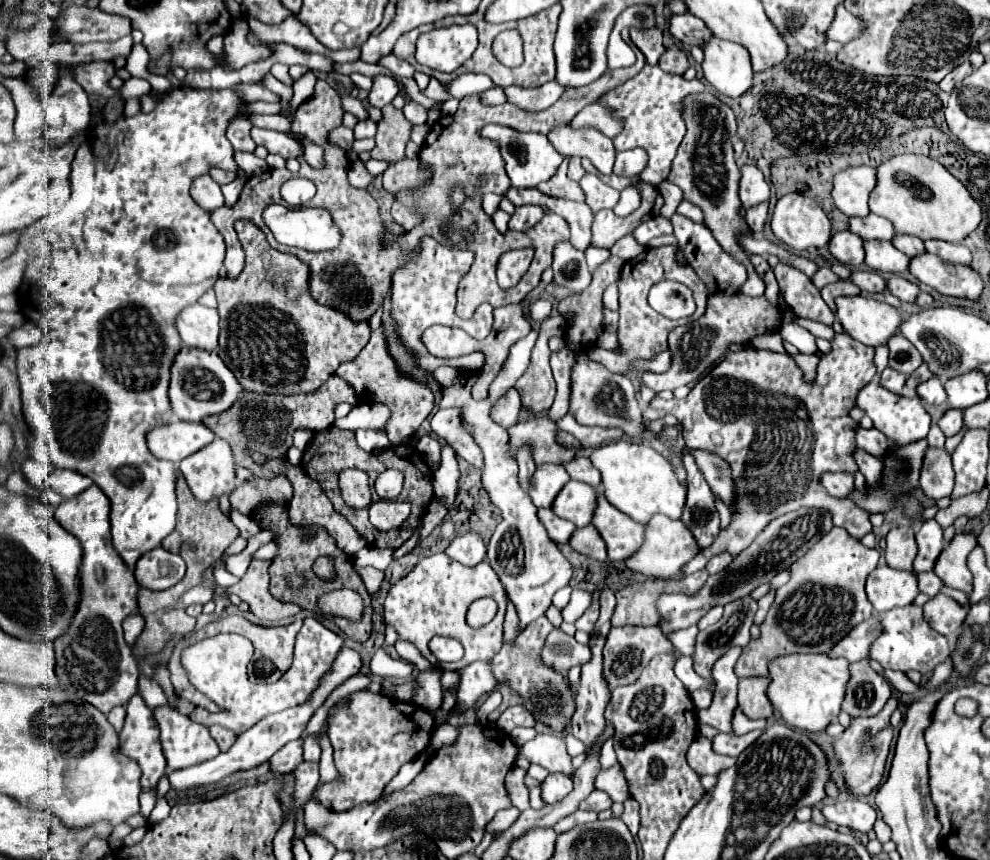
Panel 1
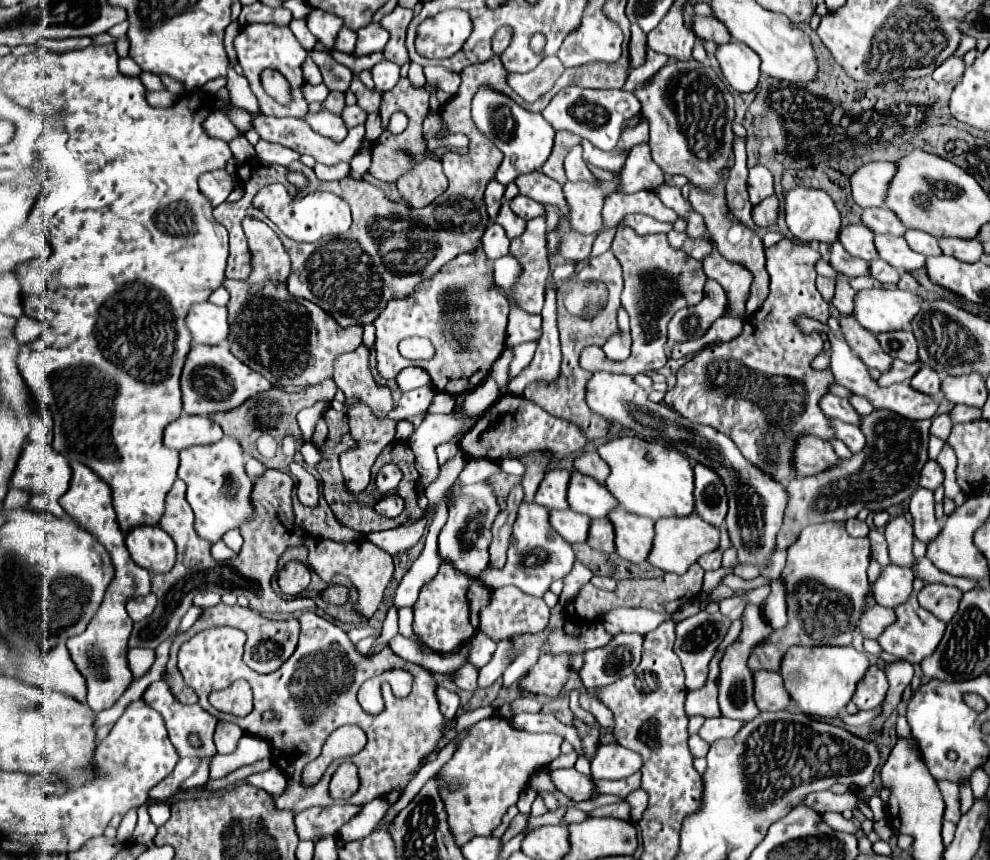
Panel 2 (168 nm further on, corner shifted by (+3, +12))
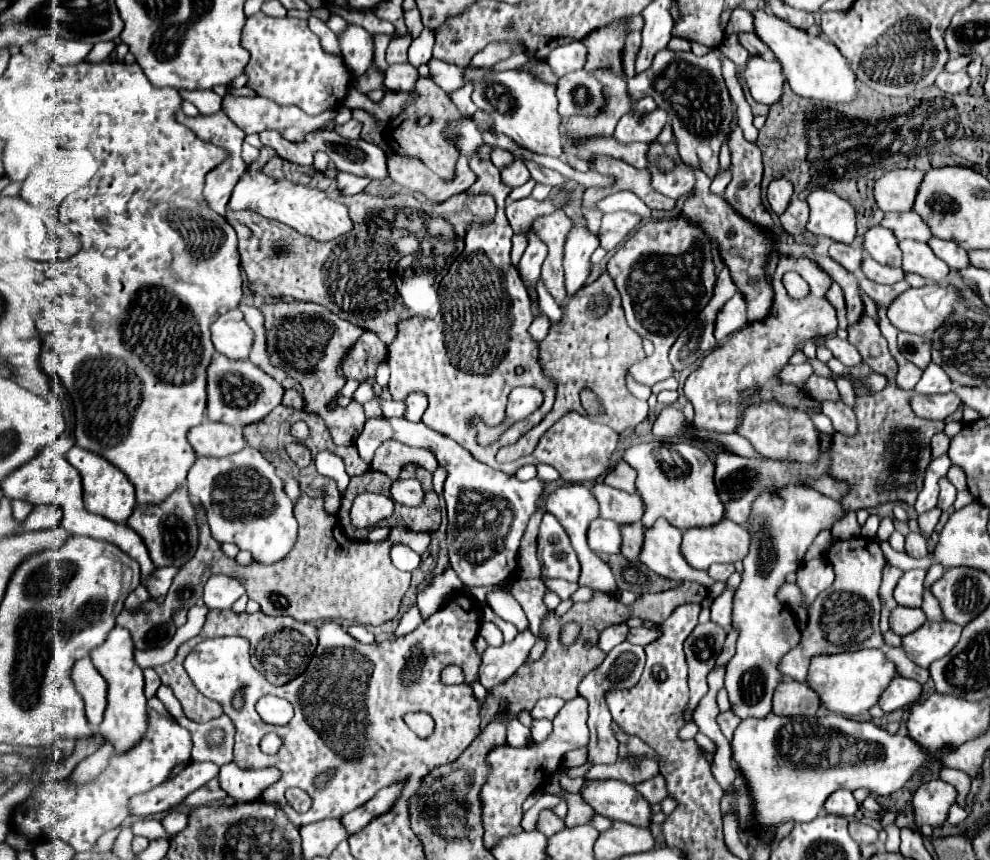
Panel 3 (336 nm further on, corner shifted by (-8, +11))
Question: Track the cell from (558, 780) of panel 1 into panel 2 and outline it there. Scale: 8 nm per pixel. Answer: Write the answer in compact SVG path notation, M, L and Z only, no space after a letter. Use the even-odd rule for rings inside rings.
M574 768L552 770L550 776L552 776L556 790L566 794L574 802L582 802L582 800L588 800L588 798L598 794L596 788L594 788L594 782L590 778L586 778L584 774L576 772Z

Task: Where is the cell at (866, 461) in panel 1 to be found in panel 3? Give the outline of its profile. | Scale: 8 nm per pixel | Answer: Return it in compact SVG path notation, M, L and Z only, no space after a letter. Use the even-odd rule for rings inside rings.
M843 401L821 403L821 413L831 419L835 431L845 433L845 435L853 435L857 431L857 421L855 421L853 409L847 407Z

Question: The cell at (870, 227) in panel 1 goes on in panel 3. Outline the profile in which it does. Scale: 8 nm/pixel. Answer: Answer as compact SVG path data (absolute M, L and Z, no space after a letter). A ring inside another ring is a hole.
M885 213L885 219L881 221L883 227L891 229L897 239L913 239L927 243L933 233L929 231L929 225L915 213Z

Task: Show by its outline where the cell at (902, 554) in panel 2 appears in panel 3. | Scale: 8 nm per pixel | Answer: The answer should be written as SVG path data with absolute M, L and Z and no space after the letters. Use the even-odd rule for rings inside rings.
M909 533L907 535L907 541L905 541L905 553L909 557L915 557L915 559L925 557L927 555L927 541L923 539L923 535Z

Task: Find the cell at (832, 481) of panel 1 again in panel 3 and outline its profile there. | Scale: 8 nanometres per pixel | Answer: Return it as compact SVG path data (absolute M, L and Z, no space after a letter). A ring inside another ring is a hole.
M763 401L759 405L747 405L741 415L737 433L747 437L753 449L773 459L797 459L799 463L815 463L819 459L819 435L811 417L797 407L781 405L779 401Z

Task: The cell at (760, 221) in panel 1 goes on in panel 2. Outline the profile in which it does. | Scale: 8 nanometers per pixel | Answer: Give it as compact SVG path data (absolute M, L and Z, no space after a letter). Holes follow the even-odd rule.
M770 196L752 208L752 218L758 226L772 226L778 218L778 198Z

